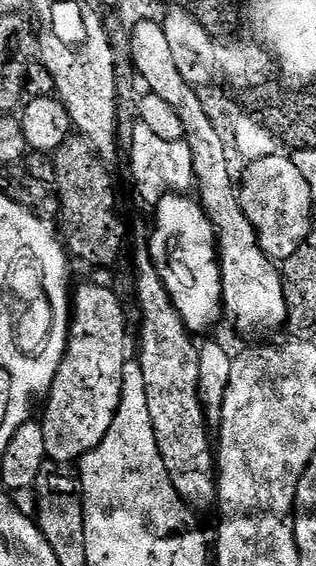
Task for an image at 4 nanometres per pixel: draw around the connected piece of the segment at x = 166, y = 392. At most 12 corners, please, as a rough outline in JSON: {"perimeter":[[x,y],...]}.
{"perimeter":[[147,249],[140,355],[158,452],[193,511],[217,505],[197,343]]}

